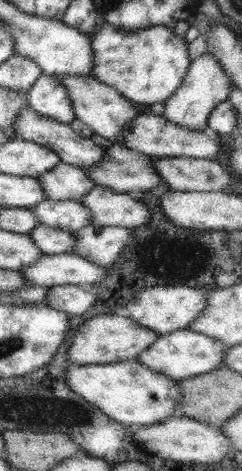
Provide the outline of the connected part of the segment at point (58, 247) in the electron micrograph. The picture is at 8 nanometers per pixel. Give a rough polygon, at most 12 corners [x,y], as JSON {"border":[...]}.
{"border":[[41,223],[27,236],[47,255],[75,255],[76,236]]}

